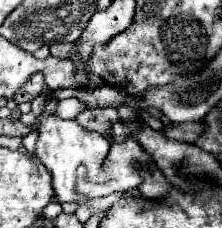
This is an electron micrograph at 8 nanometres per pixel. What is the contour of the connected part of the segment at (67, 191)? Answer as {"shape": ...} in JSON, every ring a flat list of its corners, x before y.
{"shape":[[48,99,46,101,42,123,38,127,36,157,50,171,52,187,54,187,54,193,56,193,56,201,58,203,88,205,88,197,86,195,80,195,76,191,76,167,78,165,84,165,86,167,86,179,90,183,104,183,106,181,106,173,104,173,102,165,104,165,106,155,108,155,110,143,104,137,100,137,98,133,88,133,86,129,80,129,80,125,76,121,62,121,62,119,54,117,52,115,54,109,56,109,56,99]]}

